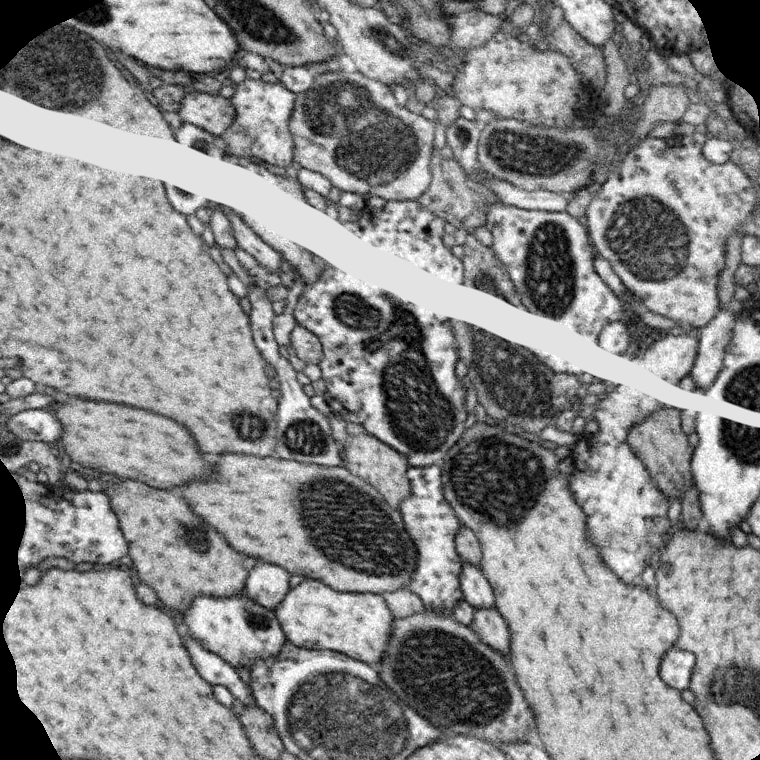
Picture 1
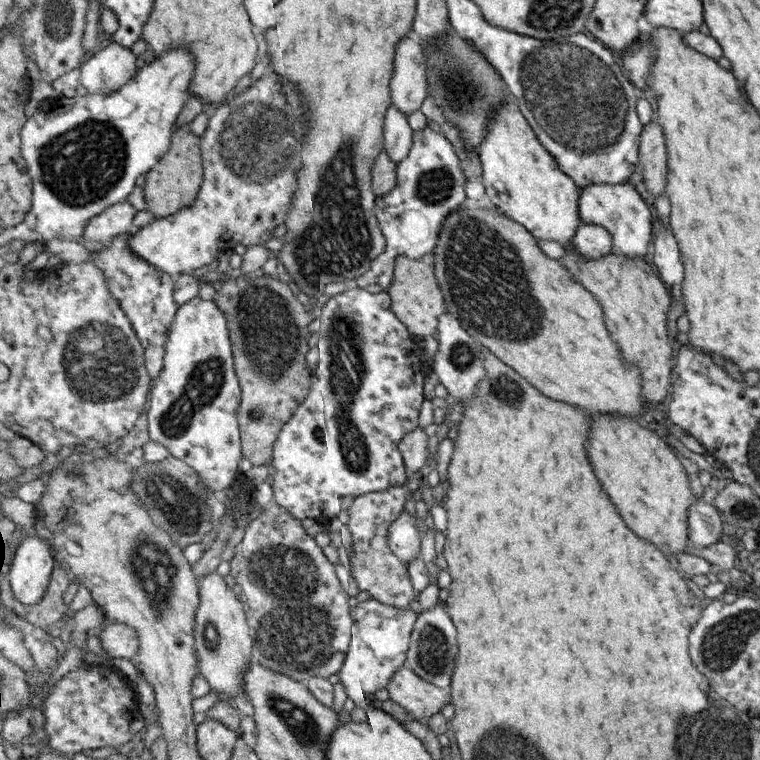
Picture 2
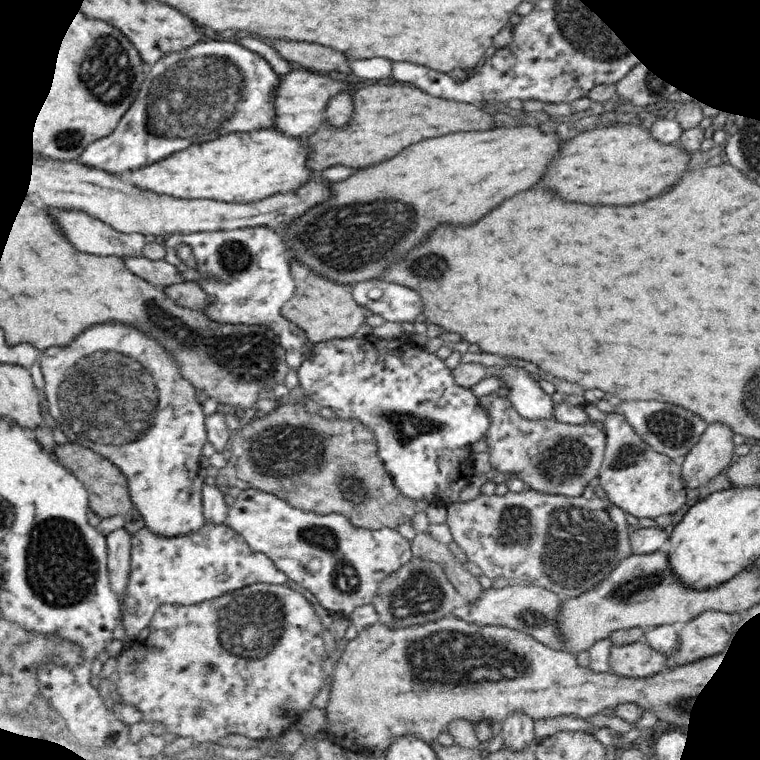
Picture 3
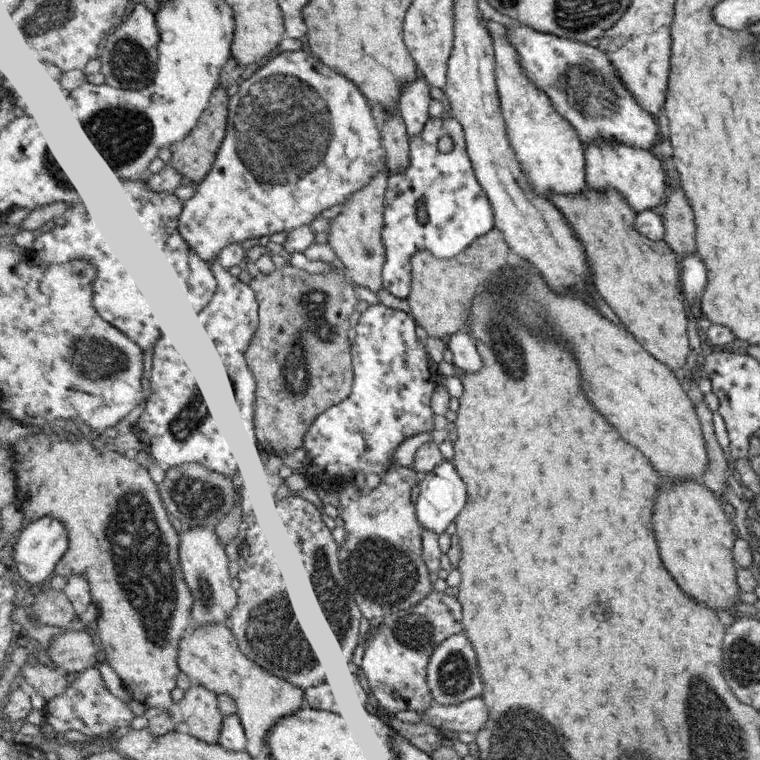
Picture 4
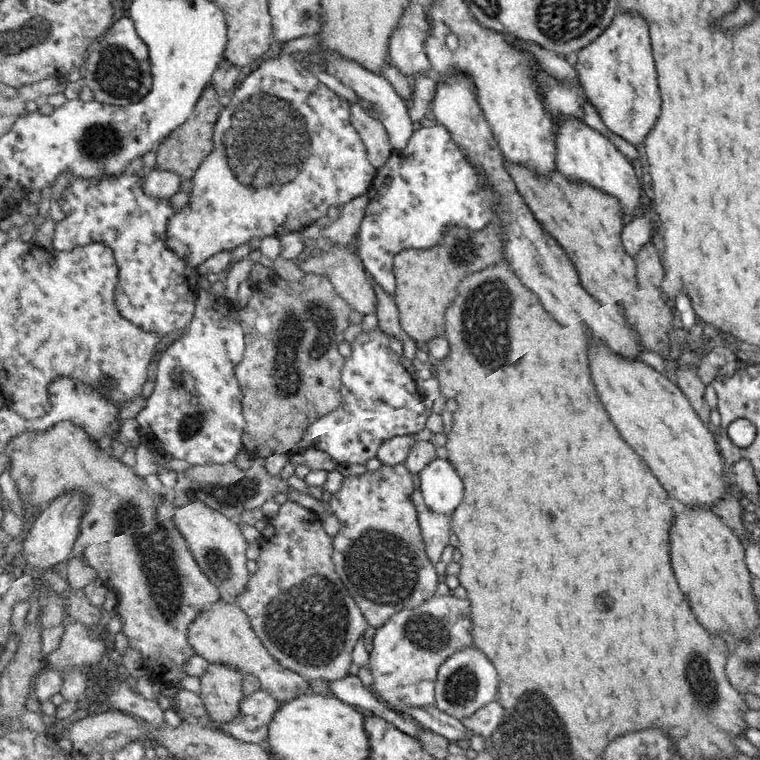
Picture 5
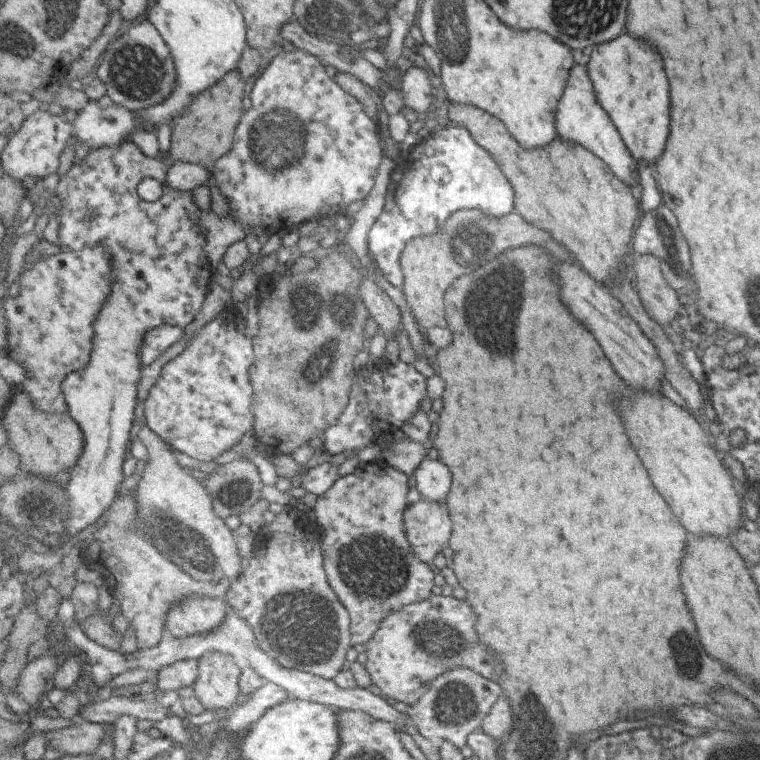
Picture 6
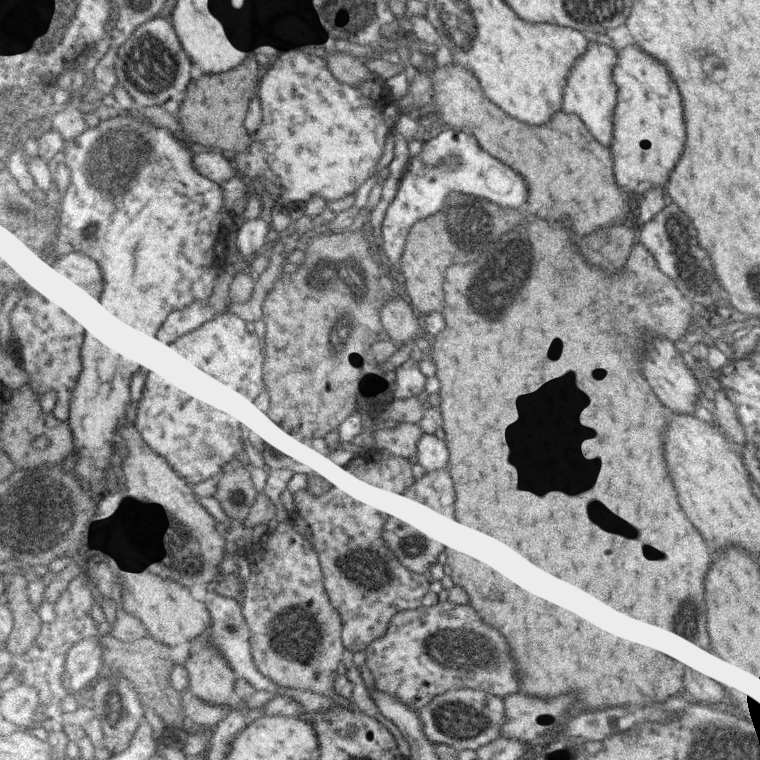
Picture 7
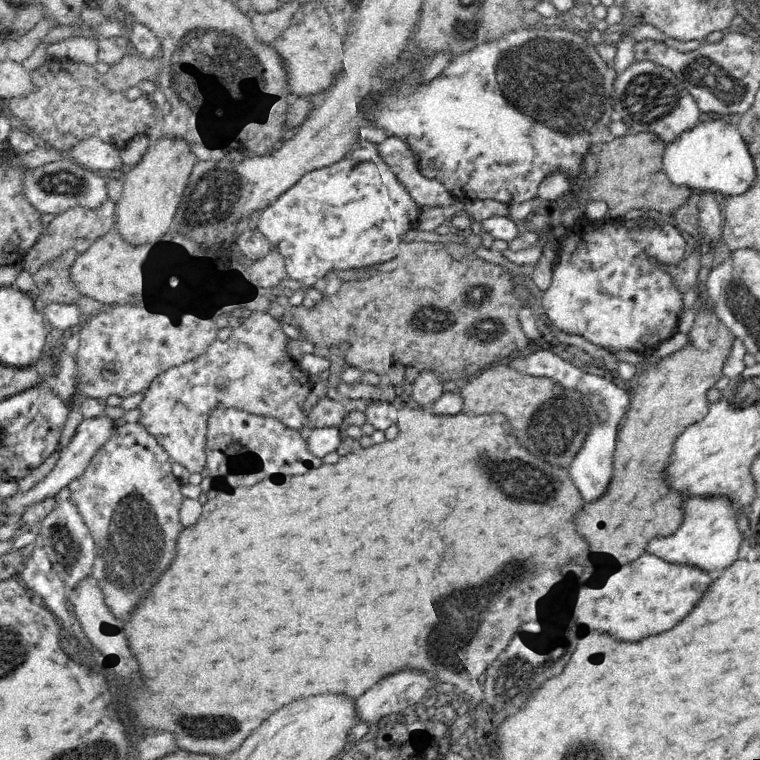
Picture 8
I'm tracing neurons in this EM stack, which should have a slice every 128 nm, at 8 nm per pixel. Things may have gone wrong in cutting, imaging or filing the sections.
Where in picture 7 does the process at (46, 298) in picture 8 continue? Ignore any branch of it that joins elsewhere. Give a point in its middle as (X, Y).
(200, 715)

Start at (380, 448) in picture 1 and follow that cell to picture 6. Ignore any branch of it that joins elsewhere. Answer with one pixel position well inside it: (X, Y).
(432, 265)

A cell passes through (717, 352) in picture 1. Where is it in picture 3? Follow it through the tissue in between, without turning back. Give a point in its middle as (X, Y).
(119, 542)

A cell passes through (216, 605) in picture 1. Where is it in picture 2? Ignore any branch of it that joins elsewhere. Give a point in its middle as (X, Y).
(619, 206)

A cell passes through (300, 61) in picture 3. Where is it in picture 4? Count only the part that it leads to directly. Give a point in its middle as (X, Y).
(680, 226)

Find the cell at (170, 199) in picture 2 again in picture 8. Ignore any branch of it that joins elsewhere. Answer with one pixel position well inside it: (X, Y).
(630, 177)

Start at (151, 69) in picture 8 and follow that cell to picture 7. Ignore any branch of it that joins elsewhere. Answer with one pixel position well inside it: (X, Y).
(28, 625)

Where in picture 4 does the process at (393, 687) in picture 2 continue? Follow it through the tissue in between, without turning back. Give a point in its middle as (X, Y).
(472, 716)

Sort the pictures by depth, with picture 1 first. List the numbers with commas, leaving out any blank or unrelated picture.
1, 2, 3, 4, 5, 6, 7, 8

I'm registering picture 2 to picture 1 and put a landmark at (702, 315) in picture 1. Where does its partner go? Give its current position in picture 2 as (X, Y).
(84, 271)

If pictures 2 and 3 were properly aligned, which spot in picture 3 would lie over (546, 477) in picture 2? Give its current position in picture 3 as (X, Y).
(542, 264)

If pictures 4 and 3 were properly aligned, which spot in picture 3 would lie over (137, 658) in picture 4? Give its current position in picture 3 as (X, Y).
(546, 696)

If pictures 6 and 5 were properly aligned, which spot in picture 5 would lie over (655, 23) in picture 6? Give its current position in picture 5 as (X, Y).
(647, 27)

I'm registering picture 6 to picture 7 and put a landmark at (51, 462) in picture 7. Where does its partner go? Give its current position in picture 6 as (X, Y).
(60, 448)

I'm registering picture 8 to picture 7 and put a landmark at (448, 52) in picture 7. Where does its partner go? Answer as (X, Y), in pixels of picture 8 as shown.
(707, 388)

